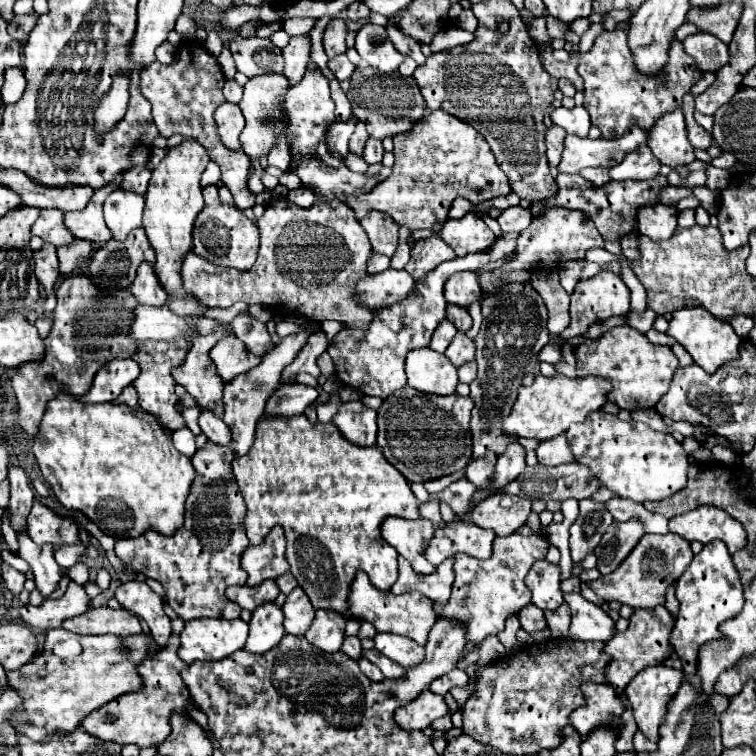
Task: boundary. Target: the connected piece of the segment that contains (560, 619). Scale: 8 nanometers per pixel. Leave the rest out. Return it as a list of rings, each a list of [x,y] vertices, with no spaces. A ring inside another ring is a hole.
[[[562,603],[556,611],[546,611],[546,621],[548,629],[552,631],[552,637],[568,637],[568,627],[570,627],[570,609],[566,603]]]

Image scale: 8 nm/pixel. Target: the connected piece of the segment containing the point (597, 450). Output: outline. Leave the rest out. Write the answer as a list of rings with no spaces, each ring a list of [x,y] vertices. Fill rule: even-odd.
[[[598,411],[590,423],[578,423],[566,431],[570,449],[578,463],[590,467],[600,483],[614,491],[618,497],[632,499],[636,503],[660,501],[682,487],[686,487],[688,455],[682,445],[670,433],[652,431],[646,423],[620,421],[616,415]]]

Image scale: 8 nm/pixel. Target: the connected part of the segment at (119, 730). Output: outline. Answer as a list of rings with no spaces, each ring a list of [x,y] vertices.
[[[170,637],[170,643],[162,651],[158,651],[152,659],[144,659],[138,665],[138,675],[142,677],[140,691],[124,693],[118,699],[102,705],[98,711],[84,717],[80,721],[80,727],[102,741],[114,741],[120,745],[132,743],[140,749],[160,745],[170,735],[170,715],[186,715],[186,705],[190,703],[188,687],[182,683],[180,677],[180,669],[184,667],[184,663],[174,651],[174,641],[180,641],[180,637]]]

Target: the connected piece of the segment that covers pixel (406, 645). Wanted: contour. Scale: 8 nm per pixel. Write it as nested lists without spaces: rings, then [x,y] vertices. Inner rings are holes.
[[[378,633],[374,637],[376,649],[386,655],[388,659],[396,661],[404,669],[416,667],[424,661],[424,647],[418,647],[412,639],[406,639],[404,635],[390,635],[390,633]]]

